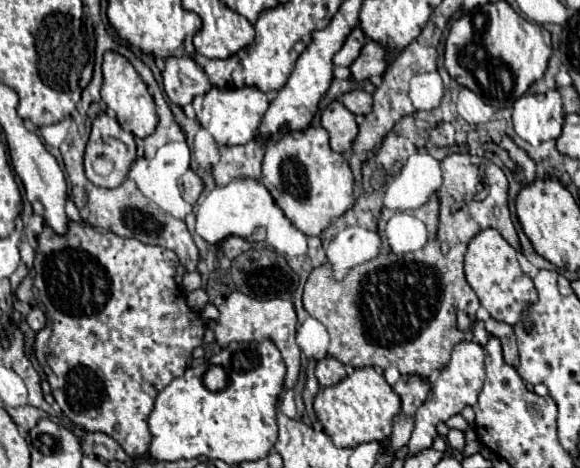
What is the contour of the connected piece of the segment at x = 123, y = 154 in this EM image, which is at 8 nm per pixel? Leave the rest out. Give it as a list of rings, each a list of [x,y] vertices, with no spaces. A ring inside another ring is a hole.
[[[106,113],[98,115],[92,123],[90,141],[86,145],[84,157],[86,177],[98,187],[118,187],[122,179],[126,179],[130,163],[134,159],[136,159],[134,137],[128,131],[124,131],[114,117],[108,117]],[[100,157],[110,159],[114,163],[114,169],[108,175],[98,175],[94,169],[94,161]]]

